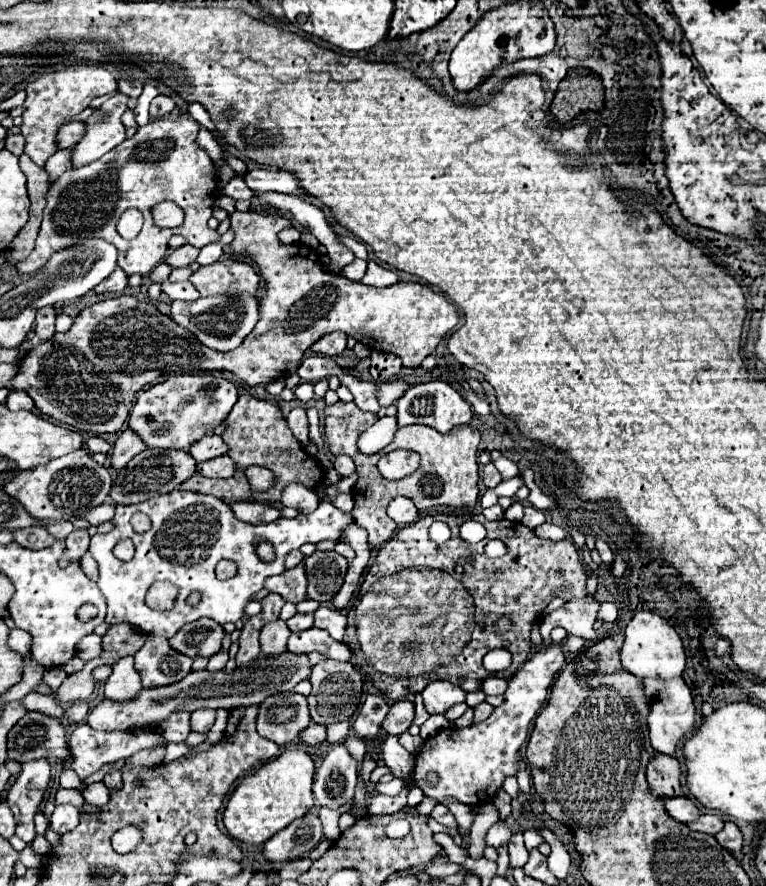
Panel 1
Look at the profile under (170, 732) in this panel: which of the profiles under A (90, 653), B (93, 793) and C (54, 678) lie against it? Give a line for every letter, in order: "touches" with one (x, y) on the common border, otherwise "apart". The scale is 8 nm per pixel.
A: apart
B: apart
C: apart

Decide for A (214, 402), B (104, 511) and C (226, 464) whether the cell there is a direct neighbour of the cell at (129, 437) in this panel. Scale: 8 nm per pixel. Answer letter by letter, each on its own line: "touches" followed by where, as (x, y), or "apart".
A: touches (137, 435)
B: apart
C: apart

